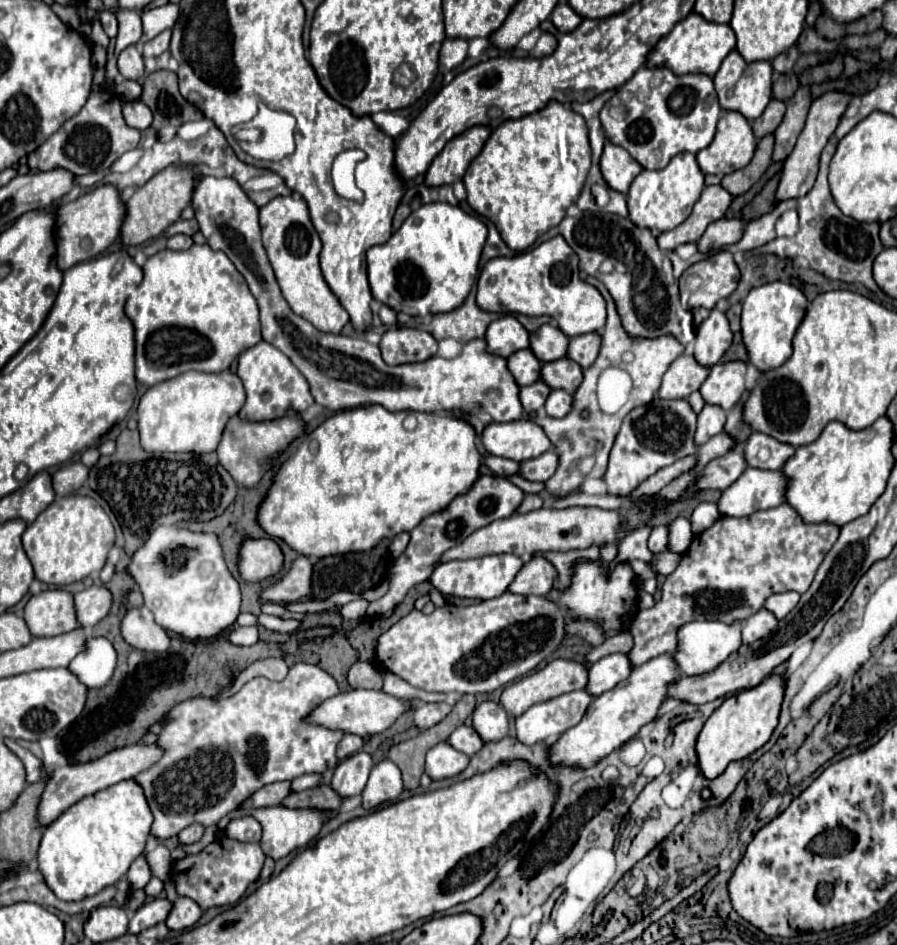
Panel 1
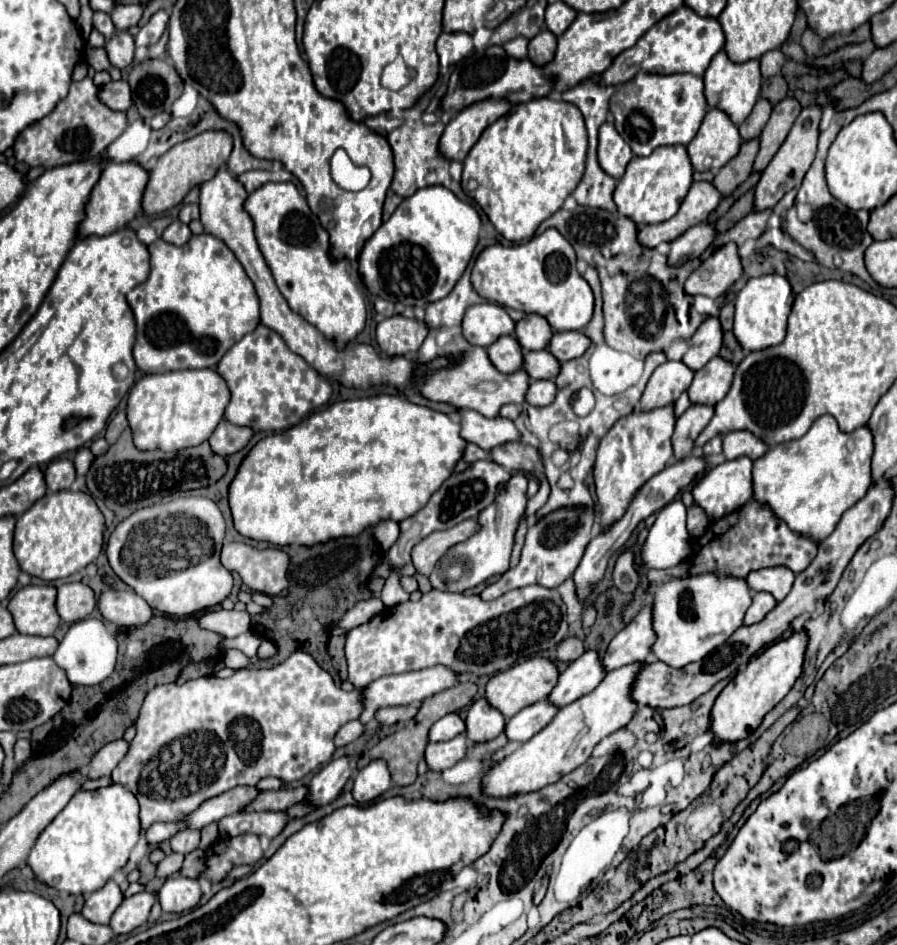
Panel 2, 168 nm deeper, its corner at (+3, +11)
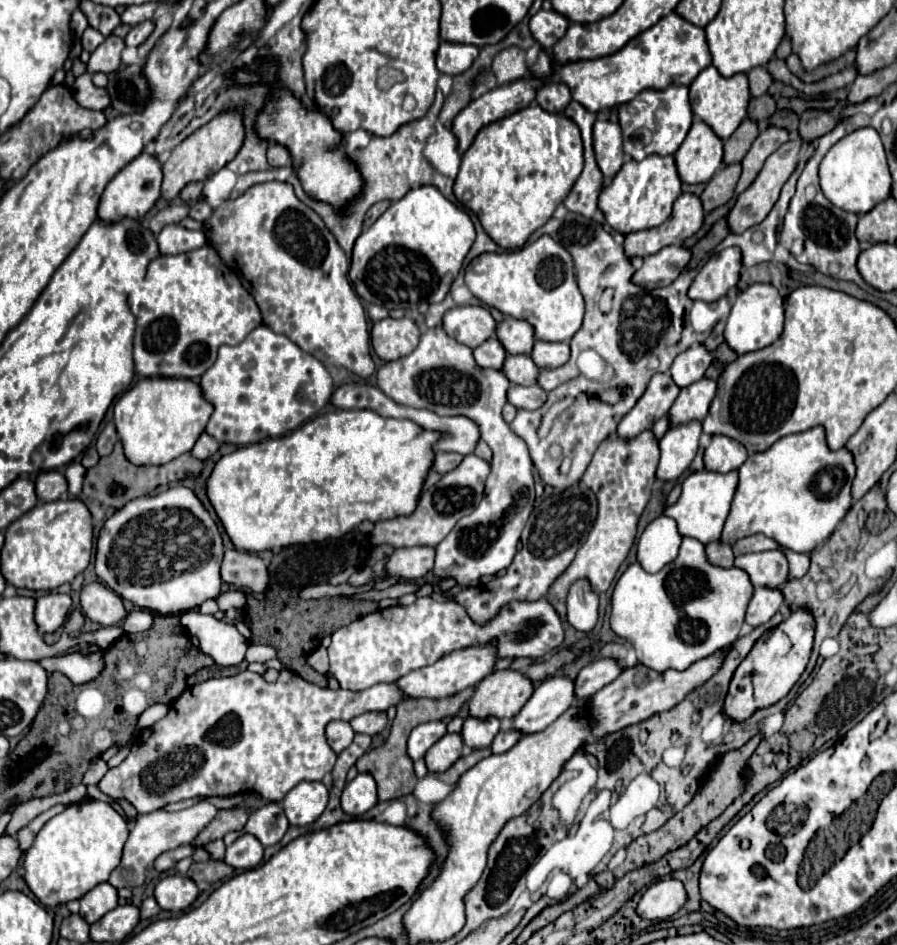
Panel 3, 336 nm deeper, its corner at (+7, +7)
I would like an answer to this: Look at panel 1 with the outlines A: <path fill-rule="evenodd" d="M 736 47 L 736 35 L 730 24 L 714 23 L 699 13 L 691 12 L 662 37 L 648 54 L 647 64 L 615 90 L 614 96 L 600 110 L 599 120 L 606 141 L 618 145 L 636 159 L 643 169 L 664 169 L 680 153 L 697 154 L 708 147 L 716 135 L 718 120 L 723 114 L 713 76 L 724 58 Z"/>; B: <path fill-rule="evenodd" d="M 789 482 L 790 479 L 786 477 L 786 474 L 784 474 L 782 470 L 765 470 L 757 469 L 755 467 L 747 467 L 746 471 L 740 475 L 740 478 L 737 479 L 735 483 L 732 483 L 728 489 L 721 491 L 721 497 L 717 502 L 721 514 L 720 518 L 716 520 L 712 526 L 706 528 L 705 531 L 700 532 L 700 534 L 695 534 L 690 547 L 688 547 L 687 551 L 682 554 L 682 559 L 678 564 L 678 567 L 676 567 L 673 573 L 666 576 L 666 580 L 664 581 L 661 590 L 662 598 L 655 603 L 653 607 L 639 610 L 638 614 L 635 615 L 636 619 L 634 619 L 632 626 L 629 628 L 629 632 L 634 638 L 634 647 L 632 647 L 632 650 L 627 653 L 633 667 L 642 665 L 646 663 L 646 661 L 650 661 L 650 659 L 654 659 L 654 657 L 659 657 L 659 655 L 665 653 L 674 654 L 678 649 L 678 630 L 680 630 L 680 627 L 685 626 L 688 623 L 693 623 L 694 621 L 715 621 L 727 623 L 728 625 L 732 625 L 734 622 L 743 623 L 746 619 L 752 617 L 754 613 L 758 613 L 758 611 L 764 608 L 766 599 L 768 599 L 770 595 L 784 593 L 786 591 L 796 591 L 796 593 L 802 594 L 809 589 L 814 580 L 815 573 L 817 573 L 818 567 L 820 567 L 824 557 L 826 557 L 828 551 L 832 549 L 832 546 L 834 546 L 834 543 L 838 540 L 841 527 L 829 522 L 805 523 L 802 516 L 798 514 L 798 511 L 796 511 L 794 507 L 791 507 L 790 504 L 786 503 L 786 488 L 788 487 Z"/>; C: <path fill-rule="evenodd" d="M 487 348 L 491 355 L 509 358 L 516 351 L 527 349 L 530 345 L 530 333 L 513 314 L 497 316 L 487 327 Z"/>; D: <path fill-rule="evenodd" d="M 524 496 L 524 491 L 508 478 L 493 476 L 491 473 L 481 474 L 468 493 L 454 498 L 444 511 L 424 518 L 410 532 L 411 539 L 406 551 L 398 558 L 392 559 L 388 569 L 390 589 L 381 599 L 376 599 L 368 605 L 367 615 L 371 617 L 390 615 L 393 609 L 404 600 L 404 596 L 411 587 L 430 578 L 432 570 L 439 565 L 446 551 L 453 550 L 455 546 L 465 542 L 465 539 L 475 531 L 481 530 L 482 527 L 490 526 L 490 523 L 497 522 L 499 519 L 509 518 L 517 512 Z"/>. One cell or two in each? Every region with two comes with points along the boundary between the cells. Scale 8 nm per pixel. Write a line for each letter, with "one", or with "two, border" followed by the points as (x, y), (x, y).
A: two, border (646, 65), (664, 65), (677, 74), (697, 71), (712, 76)
B: two, border (785, 502), (772, 508), (759, 509), (743, 516), (721, 516)
C: one
D: one

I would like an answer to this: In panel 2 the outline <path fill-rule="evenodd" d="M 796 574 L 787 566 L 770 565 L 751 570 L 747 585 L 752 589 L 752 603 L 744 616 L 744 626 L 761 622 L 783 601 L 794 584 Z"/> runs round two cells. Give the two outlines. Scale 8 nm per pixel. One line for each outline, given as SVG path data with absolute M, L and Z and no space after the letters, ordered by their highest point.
M770 565L751 570L747 574L746 582L753 592L769 592L779 603L789 594L795 577L796 574L787 566Z
M754 591L751 606L749 606L744 616L744 626L752 626L761 622L775 606L777 606L777 600L772 594Z

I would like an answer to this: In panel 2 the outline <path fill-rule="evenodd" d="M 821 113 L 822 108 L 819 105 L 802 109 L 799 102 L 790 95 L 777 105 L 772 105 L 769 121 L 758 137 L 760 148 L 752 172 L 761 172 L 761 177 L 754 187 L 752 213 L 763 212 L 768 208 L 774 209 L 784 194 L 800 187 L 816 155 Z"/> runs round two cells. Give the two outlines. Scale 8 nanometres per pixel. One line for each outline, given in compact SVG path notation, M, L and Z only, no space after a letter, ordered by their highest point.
M790 95L777 105L772 105L769 121L758 137L760 148L754 160L752 172L765 170L781 144L787 139L787 135L789 135L789 131L791 131L800 112L802 112L802 106Z
M819 105L808 106L802 109L797 120L793 123L785 142L773 156L771 162L762 170L759 182L754 187L754 199L752 213L774 209L774 206L783 199L783 195L789 190L800 187L805 173L811 167L816 155L817 140L819 139L819 121L821 120L822 108Z

